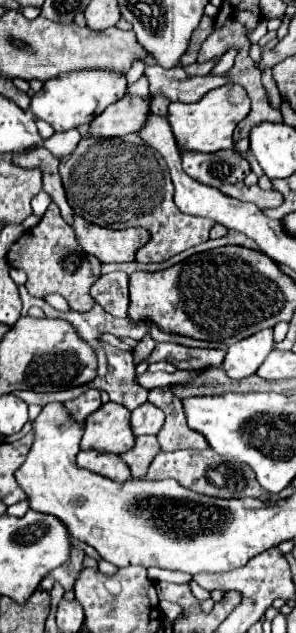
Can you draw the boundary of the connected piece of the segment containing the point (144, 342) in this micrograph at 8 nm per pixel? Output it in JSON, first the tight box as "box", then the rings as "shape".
{"box":[134,335,156,366],"shape":[[[146,335],[134,349],[134,364],[138,366],[140,362],[145,361],[155,348],[155,345],[156,343],[154,342],[154,340],[152,340],[152,338],[149,335]]]}

